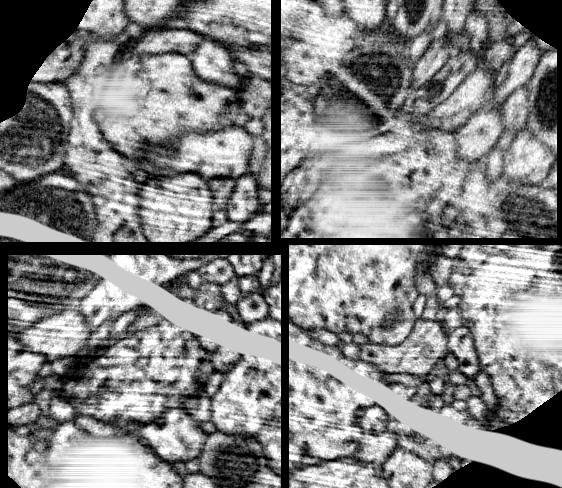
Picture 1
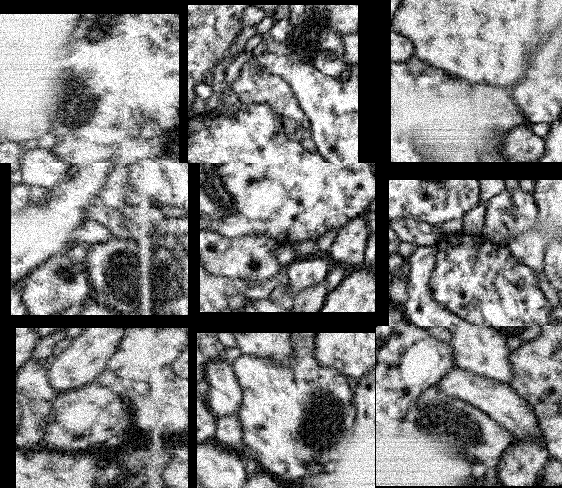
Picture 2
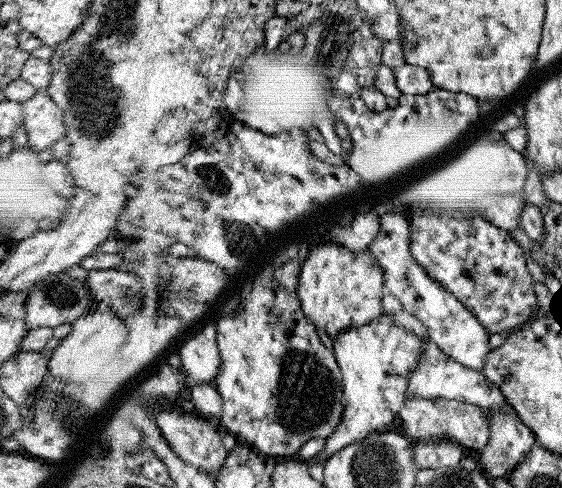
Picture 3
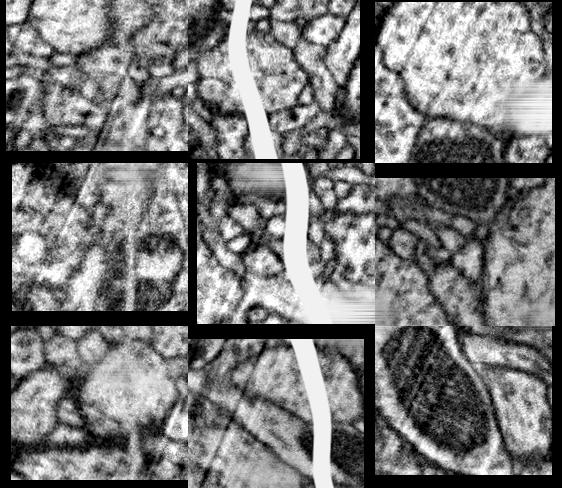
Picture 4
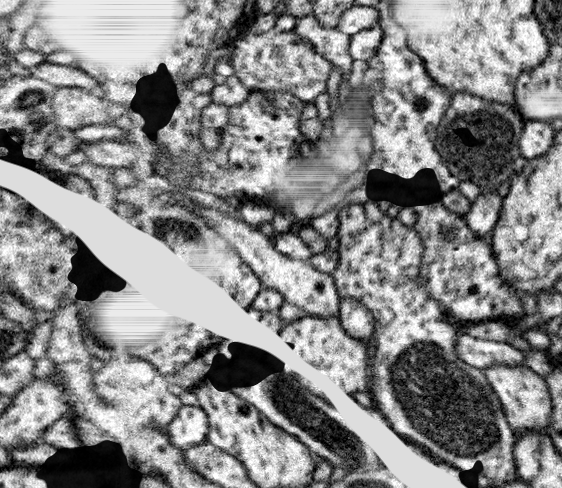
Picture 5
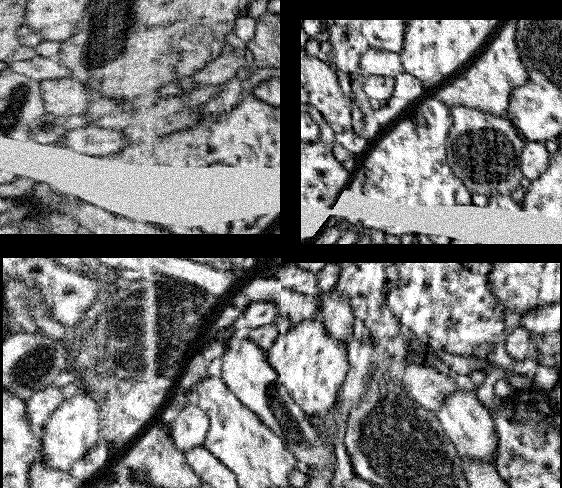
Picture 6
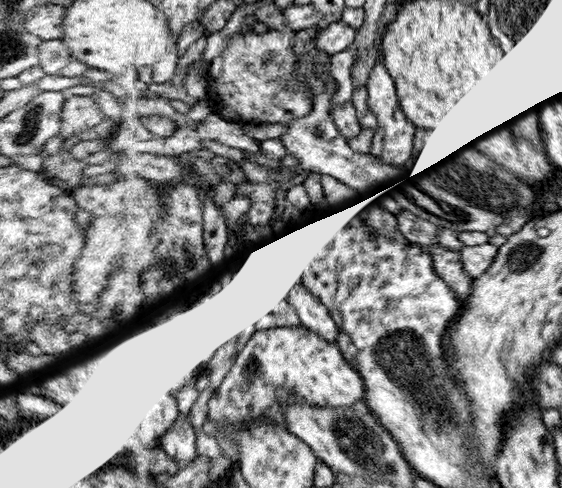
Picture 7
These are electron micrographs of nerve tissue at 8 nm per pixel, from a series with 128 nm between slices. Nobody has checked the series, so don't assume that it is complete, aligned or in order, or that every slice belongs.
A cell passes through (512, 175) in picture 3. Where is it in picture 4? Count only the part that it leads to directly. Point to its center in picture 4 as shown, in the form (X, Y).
(470, 260)

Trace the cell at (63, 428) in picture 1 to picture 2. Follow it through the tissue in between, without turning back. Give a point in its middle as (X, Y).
(560, 264)

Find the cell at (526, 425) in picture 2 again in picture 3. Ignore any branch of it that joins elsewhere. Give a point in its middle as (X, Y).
(440, 377)

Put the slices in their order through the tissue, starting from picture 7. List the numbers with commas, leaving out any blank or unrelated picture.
7, 4, 5, 6, 1, 2, 3

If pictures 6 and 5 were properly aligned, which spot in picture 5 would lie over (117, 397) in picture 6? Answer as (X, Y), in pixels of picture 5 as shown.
(87, 369)

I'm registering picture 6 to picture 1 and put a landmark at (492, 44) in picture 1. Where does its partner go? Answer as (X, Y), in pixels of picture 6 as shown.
(11, 215)

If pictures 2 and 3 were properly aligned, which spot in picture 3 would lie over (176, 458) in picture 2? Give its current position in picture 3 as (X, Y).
(141, 441)

